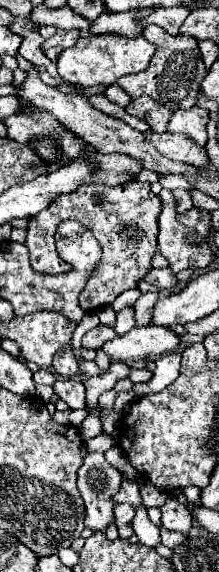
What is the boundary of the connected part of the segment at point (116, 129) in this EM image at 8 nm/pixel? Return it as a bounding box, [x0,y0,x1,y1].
[16,55,202,175]

